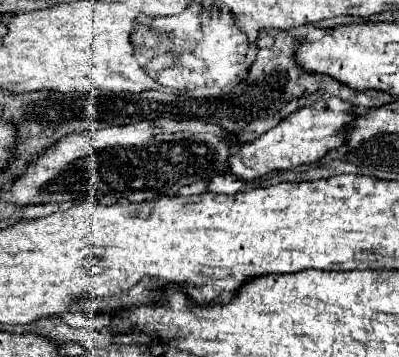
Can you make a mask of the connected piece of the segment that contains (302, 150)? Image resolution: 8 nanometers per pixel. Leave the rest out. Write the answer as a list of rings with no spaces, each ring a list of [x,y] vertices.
[[[339,98],[315,102],[315,106],[307,106],[303,110],[297,110],[295,114],[289,114],[283,122],[279,122],[279,126],[259,136],[255,142],[243,144],[241,150],[229,158],[229,170],[225,174],[231,174],[239,180],[255,180],[273,170],[287,170],[301,164],[317,162],[325,156],[327,150],[339,148],[343,144],[343,126],[351,120],[353,110],[351,106],[347,106],[347,102]]]

